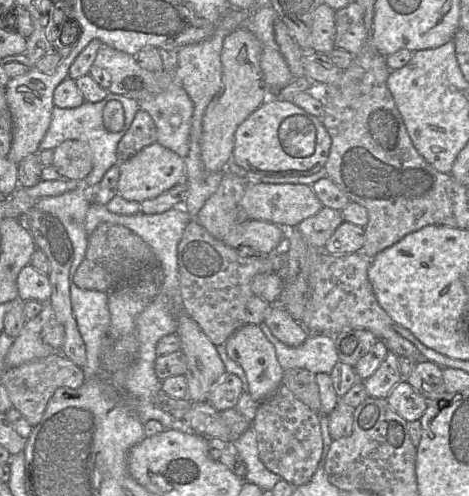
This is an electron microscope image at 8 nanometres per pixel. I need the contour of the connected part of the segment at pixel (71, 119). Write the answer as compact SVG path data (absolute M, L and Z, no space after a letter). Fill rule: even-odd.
M108 93L103 100L96 103L85 101L76 108L60 108L54 106L50 125L39 144L39 152L46 149L53 150L66 140L79 140L86 143L92 151L93 168L90 174L83 180L83 187L91 190L101 181L104 174L111 166L120 163L116 157L117 145L131 126L139 109L138 101L114 93ZM113 100L120 102L124 110L124 127L119 132L109 132L103 123L103 109L109 101Z

